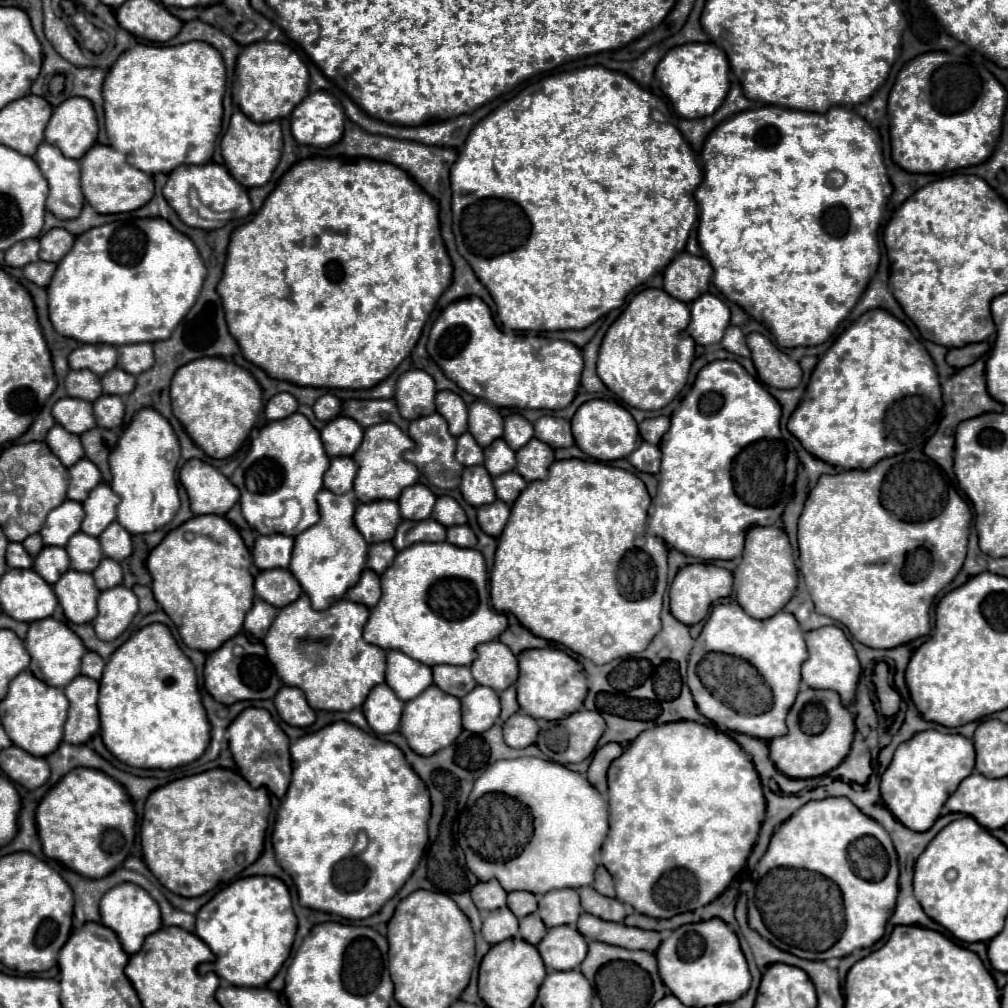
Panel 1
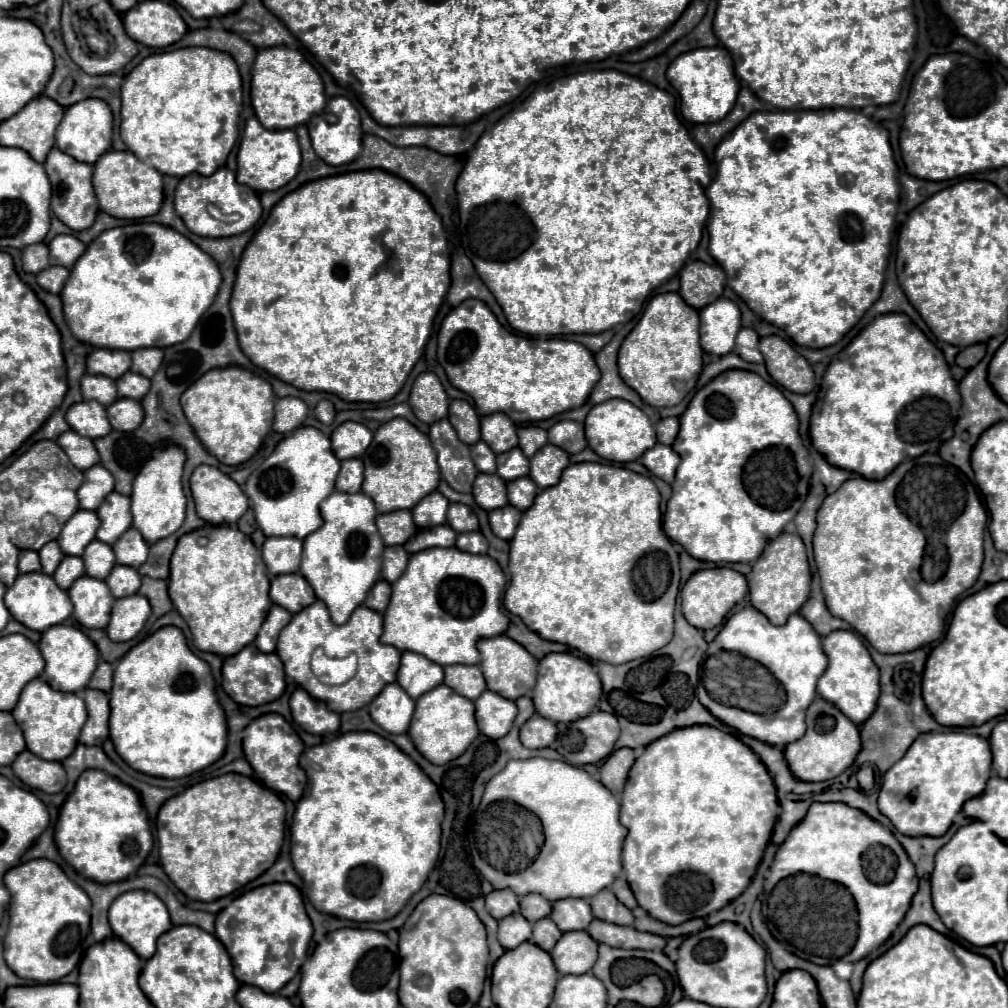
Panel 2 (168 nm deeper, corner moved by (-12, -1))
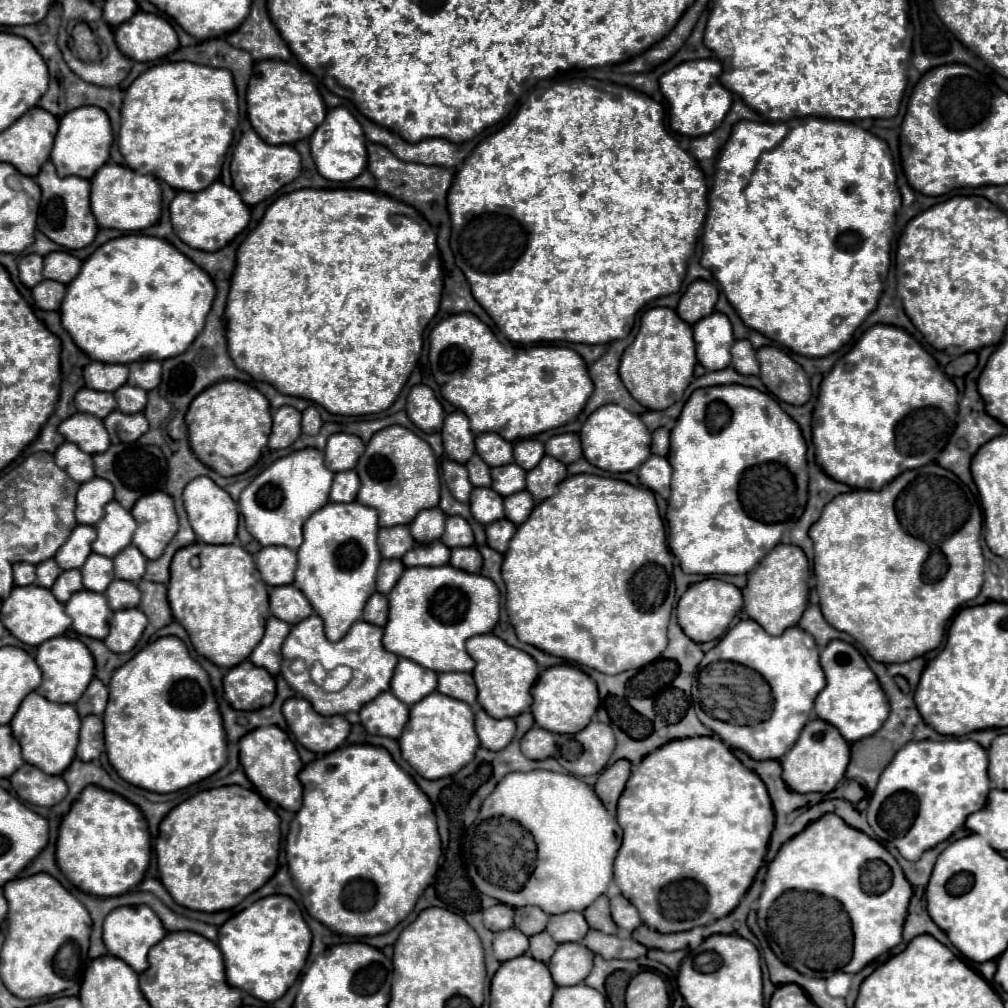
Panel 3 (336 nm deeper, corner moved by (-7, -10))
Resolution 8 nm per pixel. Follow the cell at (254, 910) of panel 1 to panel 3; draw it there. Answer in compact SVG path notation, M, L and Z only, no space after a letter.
M269 895L219 927L219 949L225 957L227 983L261 1001L277 1001L295 983L311 947L311 931L297 903L287 895Z

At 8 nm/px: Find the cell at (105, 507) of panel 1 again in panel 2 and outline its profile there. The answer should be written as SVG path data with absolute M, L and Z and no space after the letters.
M110 492L104 504L100 504L100 508L96 510L96 514L100 518L96 538L106 544L114 544L122 536L122 532L126 532L132 524L130 498L118 492Z

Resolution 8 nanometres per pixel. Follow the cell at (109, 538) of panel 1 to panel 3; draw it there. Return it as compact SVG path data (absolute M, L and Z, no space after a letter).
M129 545L113 559L113 563L115 563L115 577L117 579L137 583L145 575L147 557L143 557L143 553L139 553L139 549L135 545Z

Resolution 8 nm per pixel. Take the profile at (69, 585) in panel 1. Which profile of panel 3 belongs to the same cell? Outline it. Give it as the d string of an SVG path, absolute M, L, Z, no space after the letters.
M81 589L79 593L73 593L73 597L65 603L65 611L73 619L73 629L79 635L93 639L107 637L113 611L107 605L107 597L103 593Z

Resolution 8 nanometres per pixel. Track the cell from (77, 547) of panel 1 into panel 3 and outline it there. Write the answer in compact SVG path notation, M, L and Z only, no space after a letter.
M91 553L87 557L87 561L85 561L85 565L81 567L81 575L83 575L83 585L89 591L105 593L107 585L115 579L113 561L107 559L107 557L103 557L103 555Z

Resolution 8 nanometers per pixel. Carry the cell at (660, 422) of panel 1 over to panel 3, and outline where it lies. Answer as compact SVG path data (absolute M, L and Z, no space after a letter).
M665 427L653 431L651 451L653 451L655 455L667 455L667 451L669 451L669 431L667 431Z

